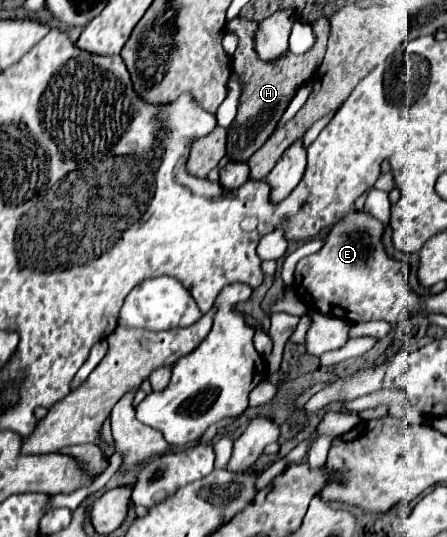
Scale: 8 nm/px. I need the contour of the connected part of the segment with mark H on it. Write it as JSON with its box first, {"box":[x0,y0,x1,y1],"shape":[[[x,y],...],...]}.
{"box":[227,17,329,161],"shape":[[[237,17],[227,25],[227,29],[239,37],[239,47],[233,55],[233,69],[235,69],[235,73],[239,73],[239,77],[243,81],[243,95],[239,101],[239,111],[229,127],[229,137],[227,137],[227,157],[231,161],[247,161],[269,139],[269,135],[275,131],[283,111],[287,109],[287,105],[291,103],[295,93],[305,83],[309,83],[311,75],[321,65],[325,47],[327,47],[327,37],[329,37],[329,19],[321,17],[311,27],[313,27],[313,35],[315,35],[315,45],[307,53],[293,55],[287,51],[275,61],[263,61],[263,59],[259,59],[259,55],[255,51],[257,23]]]}

